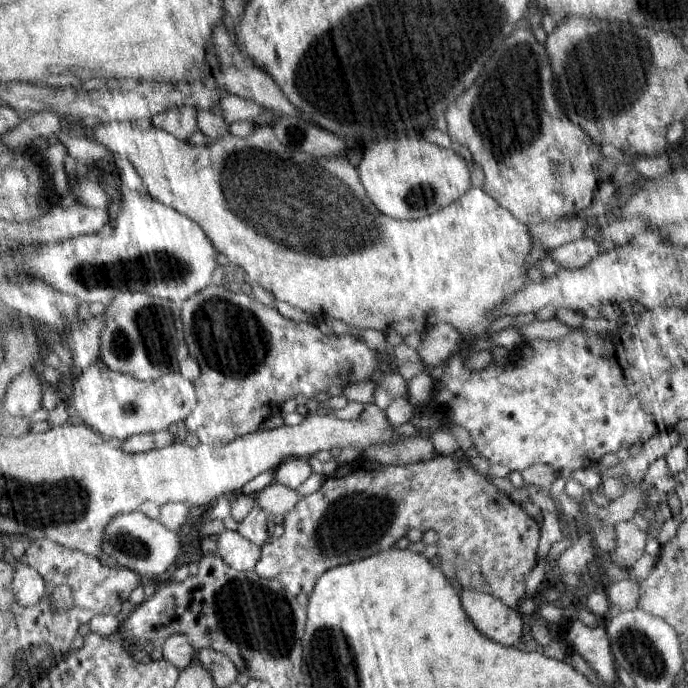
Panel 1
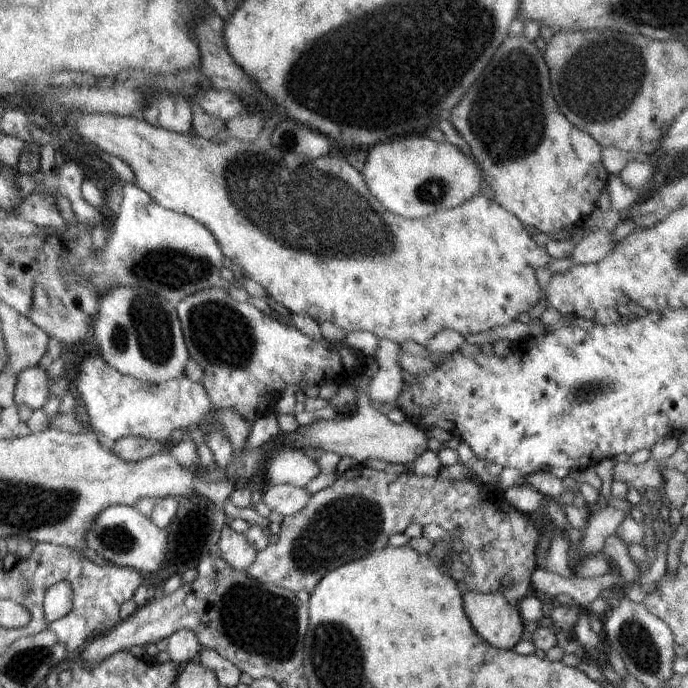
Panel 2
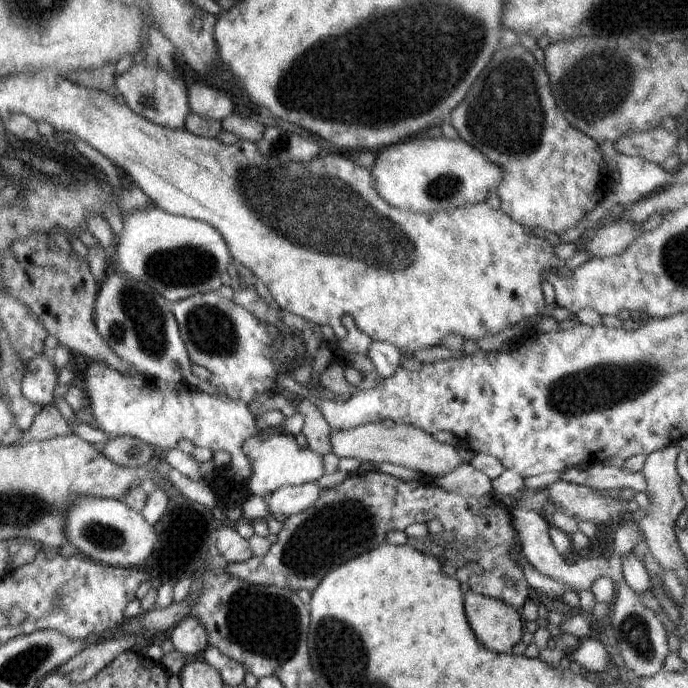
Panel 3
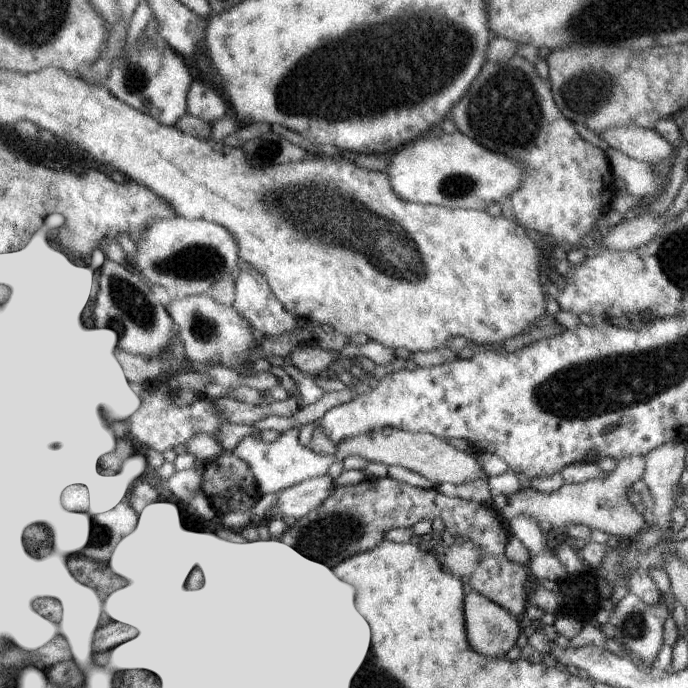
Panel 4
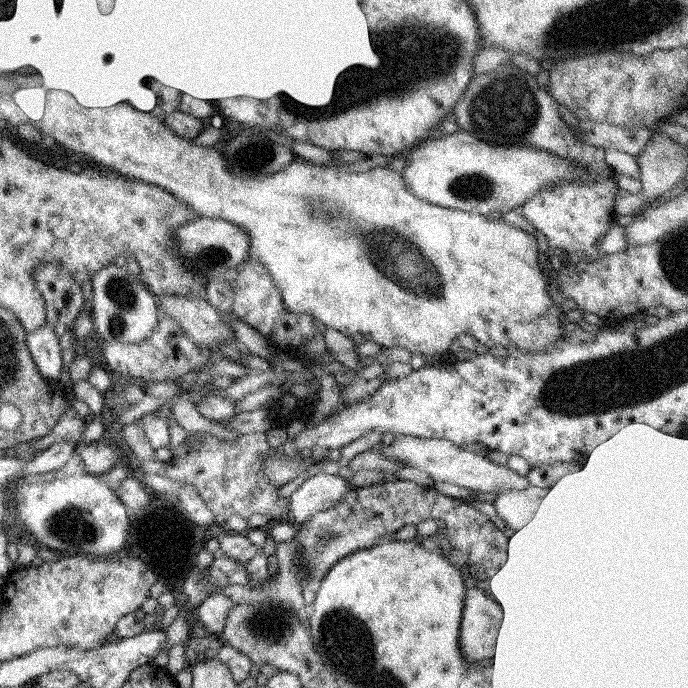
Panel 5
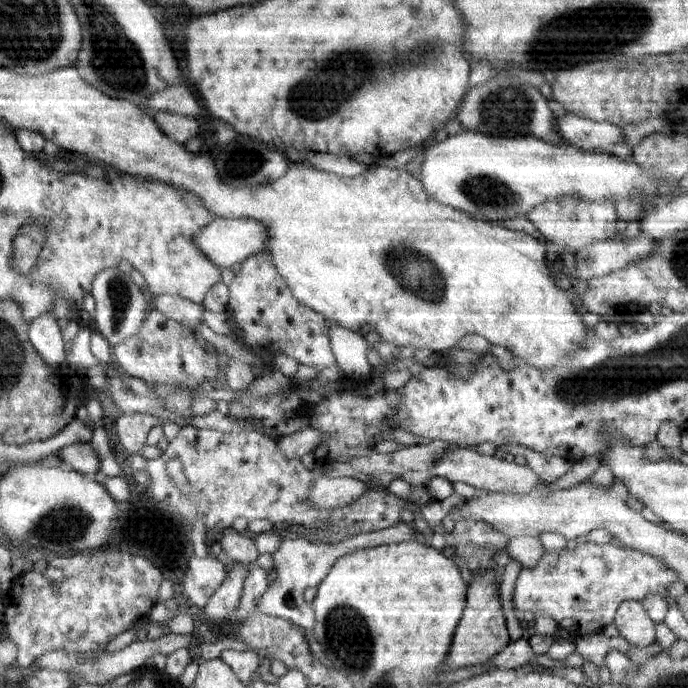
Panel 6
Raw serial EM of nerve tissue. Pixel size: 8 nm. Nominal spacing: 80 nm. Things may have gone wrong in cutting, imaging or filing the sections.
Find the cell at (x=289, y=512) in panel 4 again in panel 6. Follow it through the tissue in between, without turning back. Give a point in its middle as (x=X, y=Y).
(x=329, y=493)

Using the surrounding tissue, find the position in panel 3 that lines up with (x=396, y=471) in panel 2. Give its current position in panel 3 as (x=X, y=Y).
(x=396, y=471)

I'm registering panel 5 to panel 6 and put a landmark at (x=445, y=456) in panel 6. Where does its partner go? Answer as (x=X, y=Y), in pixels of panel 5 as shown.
(x=445, y=456)

